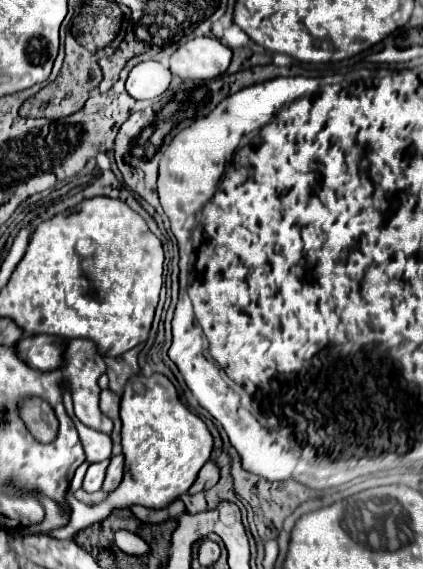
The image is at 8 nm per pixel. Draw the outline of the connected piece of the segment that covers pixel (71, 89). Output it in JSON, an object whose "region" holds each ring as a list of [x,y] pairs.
{"region":[[[72,35],[66,37],[66,59],[62,65],[60,75],[56,77],[54,83],[48,83],[42,87],[34,97],[30,97],[22,107],[20,115],[22,117],[46,117],[46,119],[60,119],[76,113],[80,107],[84,107],[92,87],[98,87],[102,81],[102,69],[98,65],[100,53],[98,51],[88,51],[84,45],[80,45]]]}

